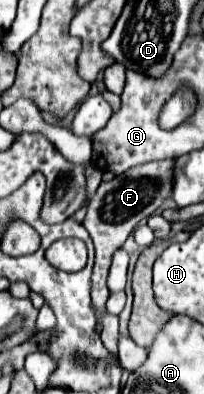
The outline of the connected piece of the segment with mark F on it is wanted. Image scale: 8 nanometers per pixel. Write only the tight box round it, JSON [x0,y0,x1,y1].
[83,161,173,353]

